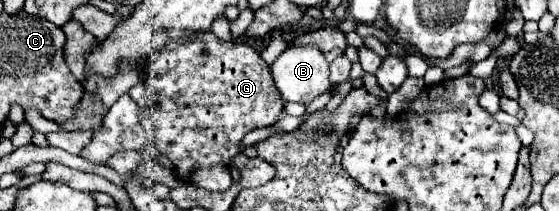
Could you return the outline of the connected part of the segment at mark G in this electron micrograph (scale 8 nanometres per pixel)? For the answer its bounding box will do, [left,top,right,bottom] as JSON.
[146,32,284,192]

